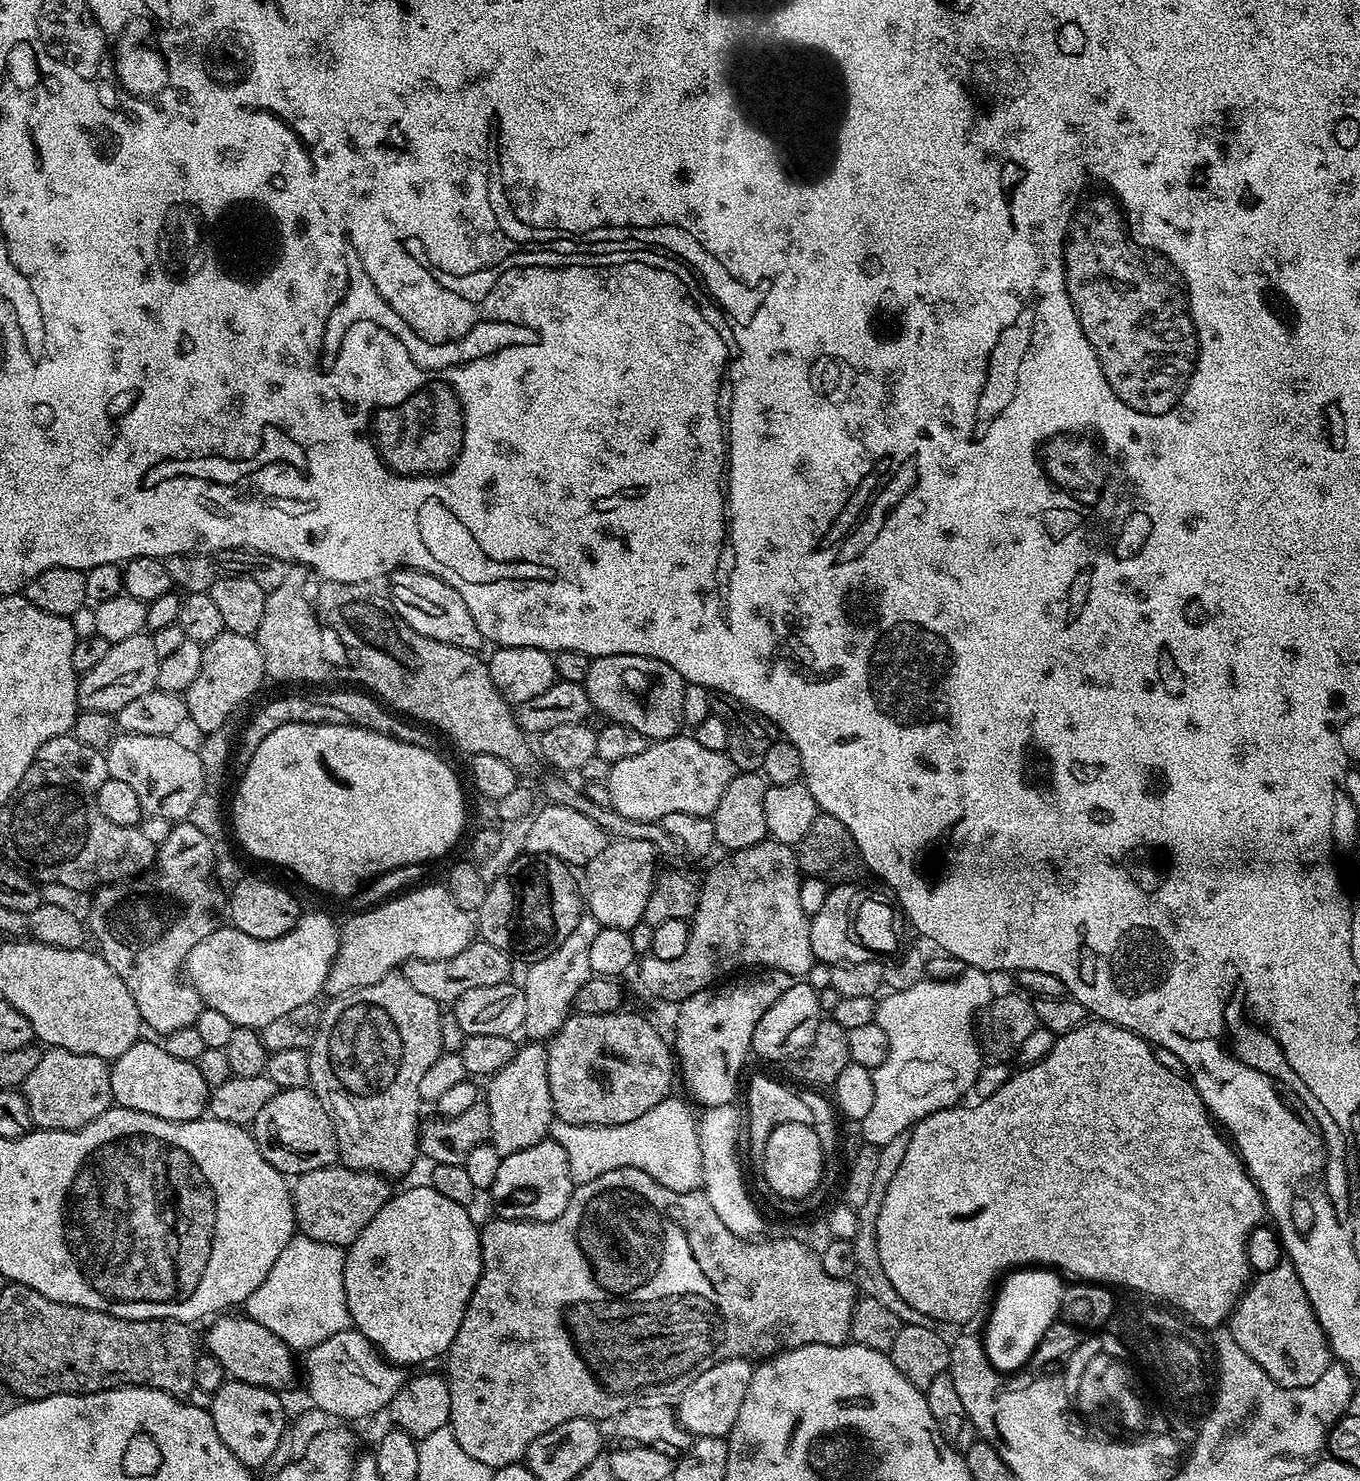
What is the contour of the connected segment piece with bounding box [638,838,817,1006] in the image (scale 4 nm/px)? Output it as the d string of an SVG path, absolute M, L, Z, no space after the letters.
M766 838L762 843L738 850L727 858L728 864L722 865L717 872L710 873L708 881L700 884L698 910L691 918L690 942L682 953L682 958L663 960L654 958L651 954L639 957L640 984L654 999L665 1000L673 1006L679 1005L694 993L713 987L717 982L736 974L731 972L736 972L739 968L775 970L793 978L804 978L812 964L817 963L814 950L810 946L810 914L802 910L802 873L796 860L795 847Z

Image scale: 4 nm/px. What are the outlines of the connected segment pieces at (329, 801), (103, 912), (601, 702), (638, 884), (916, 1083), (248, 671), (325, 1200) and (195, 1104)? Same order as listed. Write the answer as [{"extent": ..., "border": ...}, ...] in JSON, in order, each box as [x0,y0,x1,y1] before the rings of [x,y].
[{"extent":[230,724,464,896],"border":[[[291,724],[282,726],[279,730],[274,730],[274,734],[266,734],[262,738],[262,746],[254,750],[254,758],[250,758],[248,764],[243,765],[244,777],[240,780],[240,785],[236,788],[236,797],[232,800],[232,820],[230,816],[230,828],[236,831],[236,836],[240,839],[240,844],[256,860],[265,860],[268,864],[277,864],[280,868],[289,868],[296,876],[301,876],[312,888],[317,888],[320,892],[325,892],[328,896],[352,896],[371,876],[380,876],[383,872],[392,872],[395,868],[404,868],[407,864],[424,864],[427,860],[436,860],[439,856],[444,856],[460,840],[460,835],[464,832],[464,792],[460,789],[460,780],[456,777],[456,772],[439,756],[439,751],[422,746],[410,746],[410,742],[402,742],[398,738],[390,738],[386,734],[378,734],[374,730],[360,728],[357,724],[343,724],[342,726],[330,726],[329,724]]]},{"extent":[86,822,222,1037],"border":[[[180,822],[168,832],[168,837],[163,841],[159,841],[156,850],[156,863],[148,869],[147,872],[127,880],[113,882],[97,887],[91,893],[92,905],[88,908],[88,916],[86,915],[86,928],[96,939],[95,947],[98,949],[98,954],[110,966],[110,970],[114,970],[114,974],[118,974],[118,978],[122,978],[122,982],[126,982],[126,990],[130,990],[130,998],[134,998],[134,1006],[138,1006],[138,1014],[140,1015],[143,1027],[145,1029],[153,1028],[154,1031],[160,1032],[161,1037],[166,1037],[174,1030],[182,1030],[183,1028],[191,1028],[196,1023],[198,1014],[202,1014],[205,1008],[203,998],[198,994],[198,990],[188,983],[187,979],[182,978],[184,972],[184,960],[190,954],[190,950],[194,950],[194,946],[198,946],[198,942],[202,942],[202,938],[206,938],[218,927],[216,920],[216,907],[221,907],[222,895],[221,889],[218,887],[218,881],[214,875],[214,855],[212,856],[213,841],[208,839],[206,834],[202,834],[202,830],[198,830],[198,826],[194,826],[191,822]]]},{"extent":[583,654,685,742],"border":[[[614,654],[595,657],[583,685],[593,709],[608,722],[630,726],[648,741],[655,742],[669,740],[681,731],[684,724],[682,694],[685,683],[678,670],[666,666],[666,662],[658,662],[658,658]]]},{"extent":[586,840,658,929],"border":[[[612,840],[586,865],[588,888],[586,884],[586,908],[602,928],[631,929],[641,923],[646,910],[646,898],[658,875],[658,853],[650,842],[633,840]]]},{"extent":[866,968,994,1144],"border":[[[980,968],[963,969],[964,973],[956,974],[951,978],[925,978],[918,982],[918,986],[910,986],[910,990],[902,990],[901,992],[889,991],[888,997],[885,1000],[881,999],[876,1006],[875,1024],[882,1026],[882,1031],[885,1032],[886,1038],[890,1042],[890,1050],[886,1062],[882,1062],[882,1066],[878,1066],[872,1073],[874,1078],[874,1106],[870,1109],[870,1114],[866,1115],[868,1122],[867,1130],[869,1131],[869,1142],[877,1142],[877,1140],[887,1140],[890,1144],[898,1141],[900,1136],[903,1137],[905,1133],[911,1129],[916,1121],[926,1118],[930,1114],[934,1114],[943,1108],[950,1108],[961,1103],[960,1100],[964,1095],[971,1093],[975,1086],[975,1079],[978,1078],[979,1070],[982,1065],[982,1049],[978,1043],[977,1033],[974,1031],[974,1021],[977,1019],[978,1013],[987,1008],[988,1004],[994,998],[994,991],[992,992],[993,977],[987,972],[983,972]]]},{"extent":[183,630,266,734],"border":[[[227,630],[218,634],[214,642],[204,645],[198,678],[194,678],[194,683],[183,693],[190,724],[193,724],[200,734],[217,732],[225,727],[229,723],[227,720],[259,690],[263,680],[266,680],[264,655],[255,639]]]},{"extent":[292,1163,394,1246],"border":[[[339,1163],[328,1168],[301,1172],[295,1177],[292,1188],[292,1203],[296,1205],[296,1226],[301,1236],[314,1238],[314,1242],[326,1242],[347,1246],[353,1244],[366,1230],[370,1218],[382,1210],[387,1200],[394,1195],[385,1177],[374,1172],[359,1172],[345,1168]]]},{"extent":[110,1038,210,1124],"border":[[[147,1038],[137,1040],[126,1054],[111,1061],[110,1086],[113,1101],[119,1107],[138,1110],[154,1118],[185,1124],[201,1119],[208,1112],[210,1087],[197,1065],[173,1058],[171,1054],[166,1054],[163,1043],[151,1044]]]}]

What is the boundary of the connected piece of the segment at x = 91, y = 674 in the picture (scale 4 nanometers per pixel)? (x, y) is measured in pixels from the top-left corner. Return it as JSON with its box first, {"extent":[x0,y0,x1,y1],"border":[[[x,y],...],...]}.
{"extent":[76,631,160,713],"border":[[[147,631],[125,638],[123,642],[112,644],[106,658],[94,666],[94,670],[83,673],[76,686],[76,702],[83,710],[115,713],[122,706],[134,702],[141,694],[153,691],[158,678],[160,659],[154,650],[154,642]]]}

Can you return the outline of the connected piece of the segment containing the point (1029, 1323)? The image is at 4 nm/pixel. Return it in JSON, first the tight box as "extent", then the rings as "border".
{"extent":[982,1268,1066,1373],"border":[[[1023,1268],[1011,1271],[1001,1281],[982,1332],[987,1358],[999,1372],[1015,1373],[1035,1355],[1052,1322],[1063,1311],[1066,1289],[1061,1279],[1048,1268]]]}

